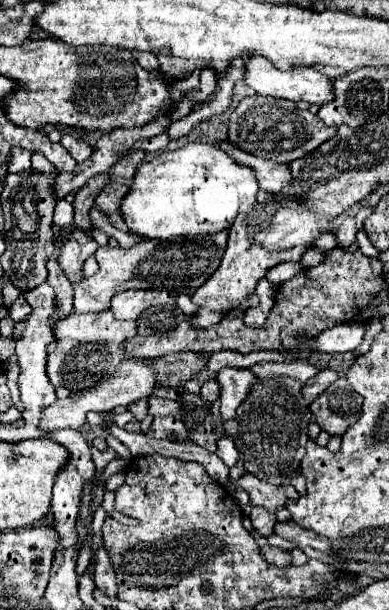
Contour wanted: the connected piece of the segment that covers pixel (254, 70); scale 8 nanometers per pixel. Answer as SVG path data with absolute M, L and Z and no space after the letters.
M249 57L245 63L245 77L243 81L257 91L259 95L267 97L277 97L277 99L289 99L289 101L307 101L307 103L317 103L325 105L333 99L333 81L315 69L279 69L275 67L267 57Z

